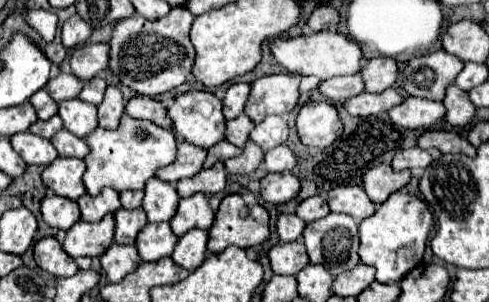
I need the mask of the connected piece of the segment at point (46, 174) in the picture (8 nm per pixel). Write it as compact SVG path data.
M58 157L54 159L54 163L46 165L46 169L42 171L42 181L56 195L76 201L80 195L84 195L84 183L82 183L84 169L86 165L82 159L60 159Z

